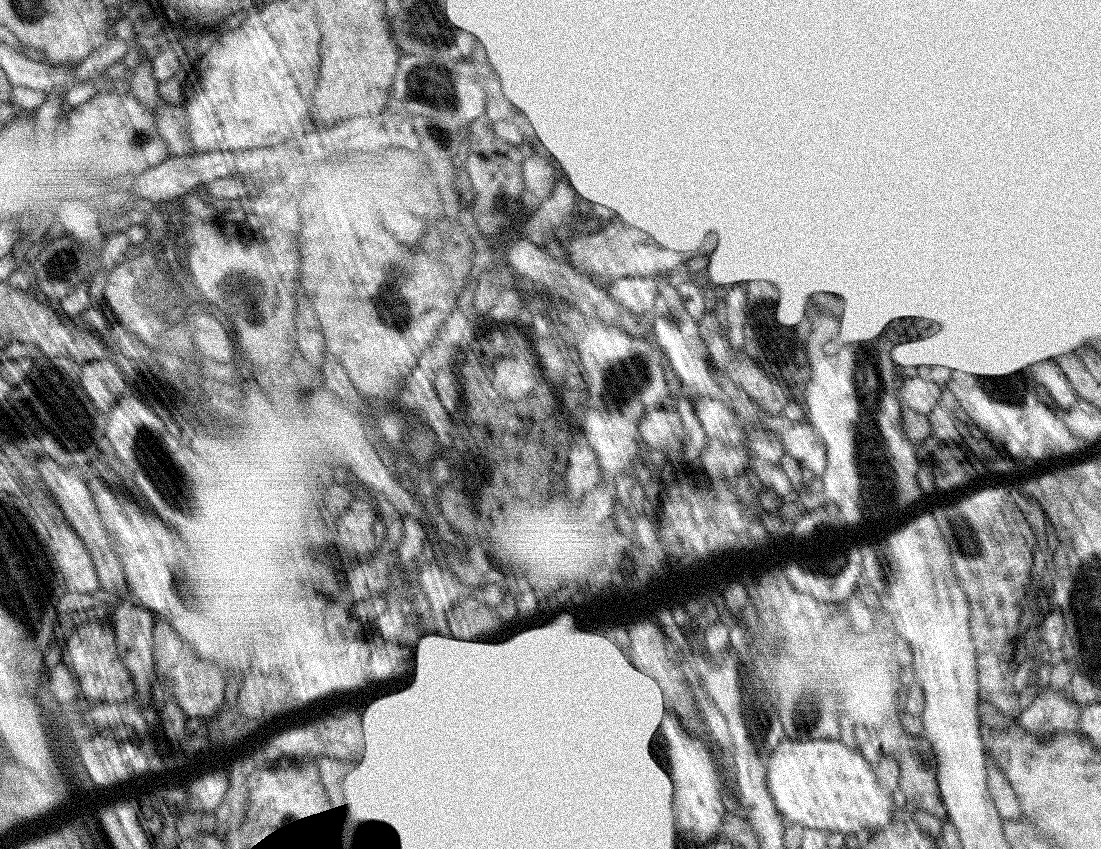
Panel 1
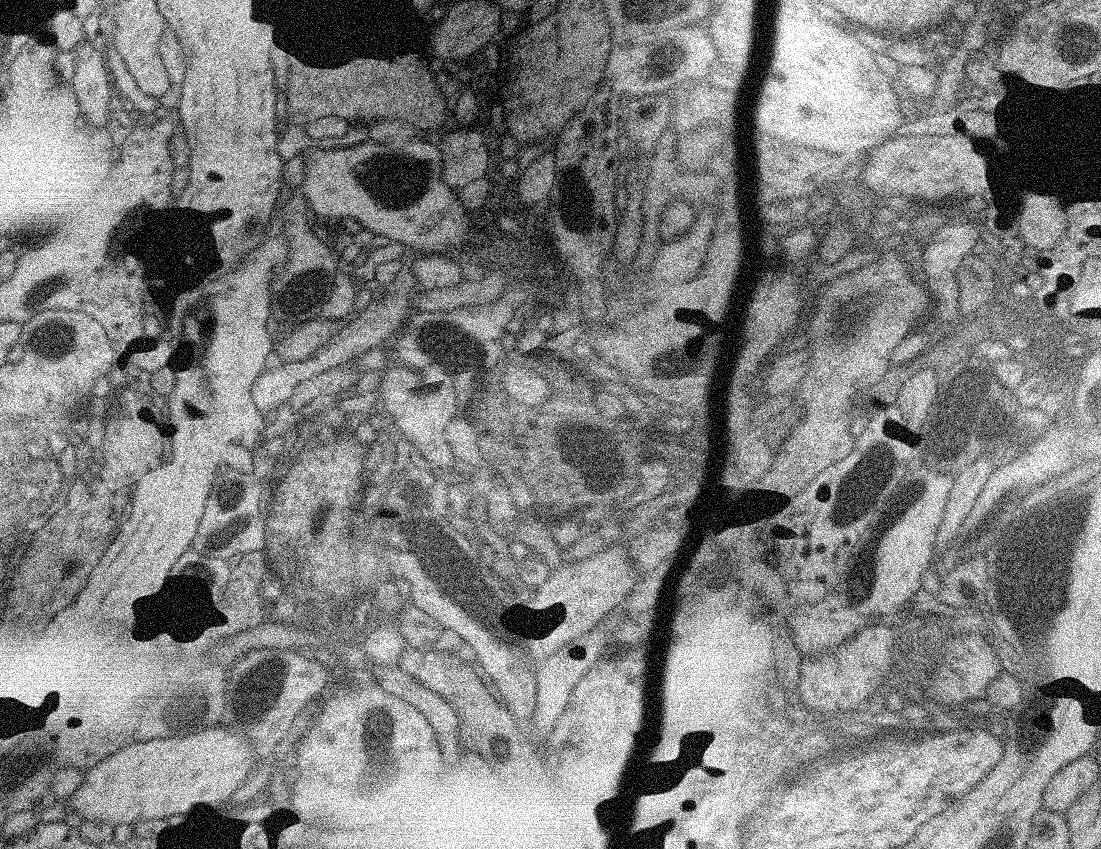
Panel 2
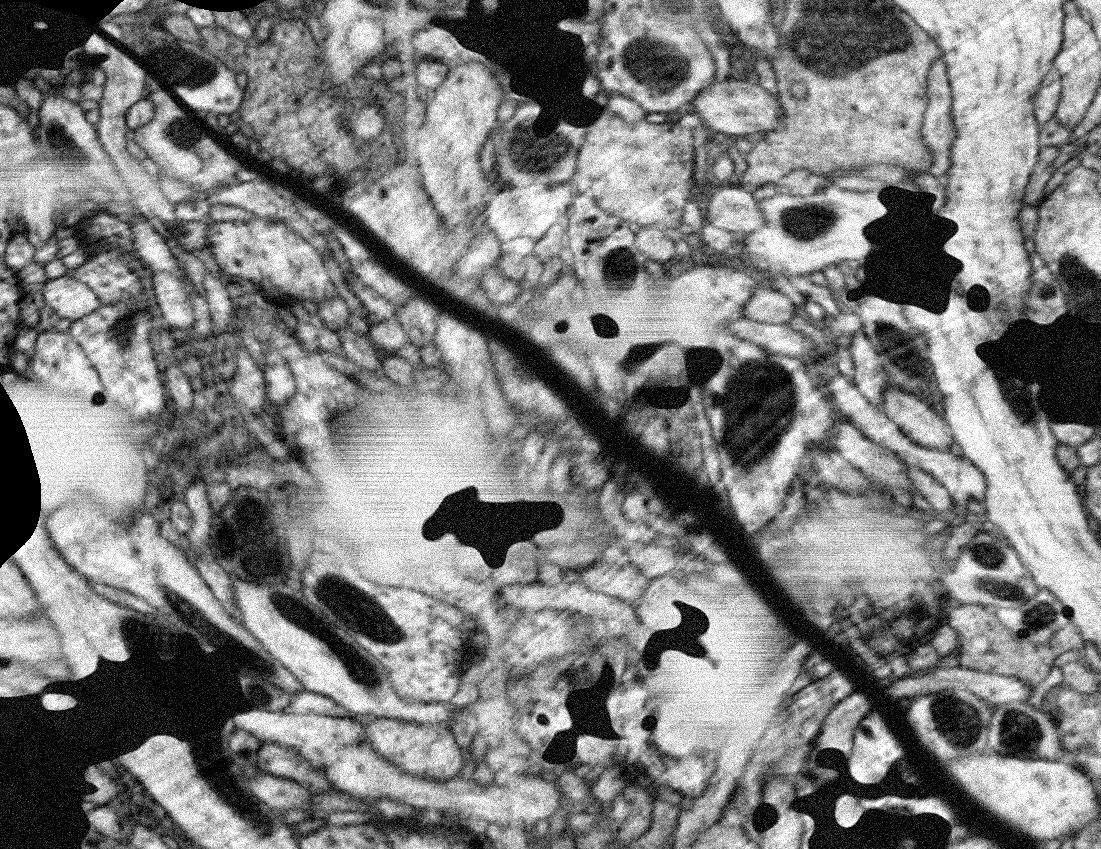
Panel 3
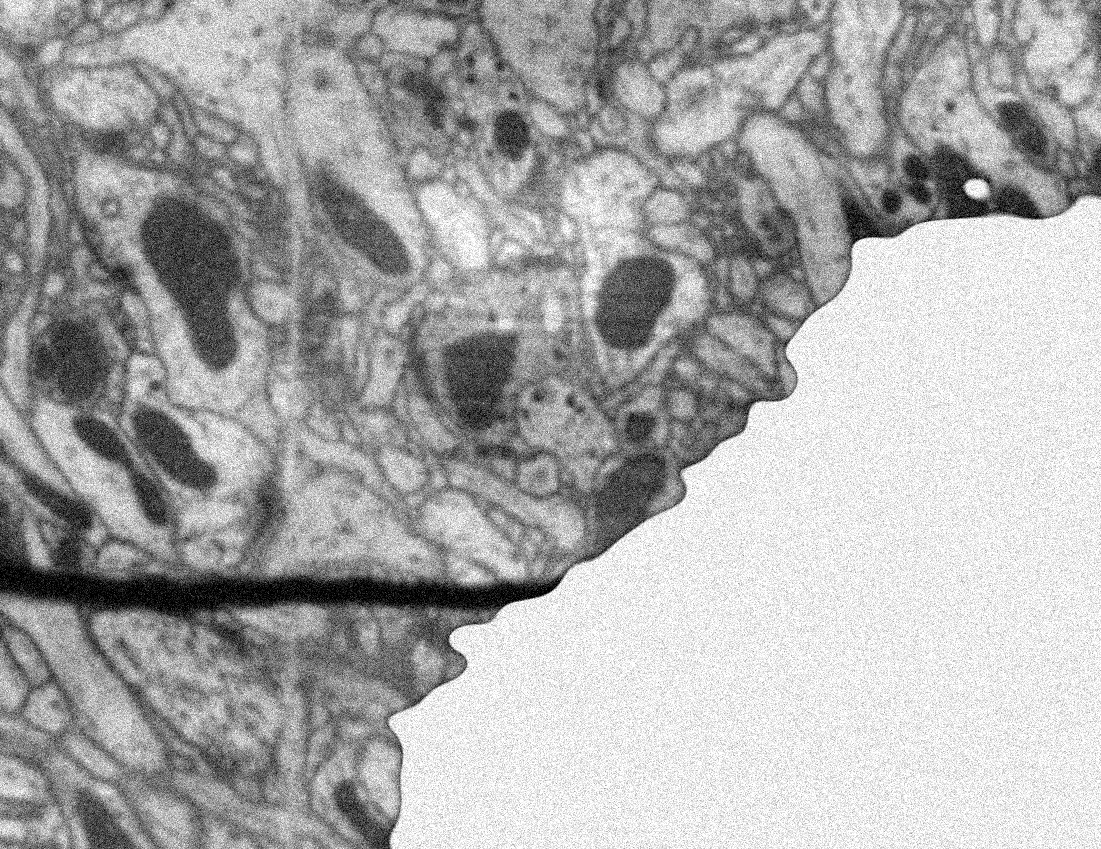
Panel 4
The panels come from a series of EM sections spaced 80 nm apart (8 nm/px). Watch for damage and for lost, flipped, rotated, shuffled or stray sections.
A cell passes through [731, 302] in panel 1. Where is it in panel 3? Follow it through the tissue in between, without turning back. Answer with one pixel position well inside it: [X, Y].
[871, 370]

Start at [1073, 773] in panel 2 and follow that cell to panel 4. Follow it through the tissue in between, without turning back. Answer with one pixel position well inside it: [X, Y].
[23, 652]

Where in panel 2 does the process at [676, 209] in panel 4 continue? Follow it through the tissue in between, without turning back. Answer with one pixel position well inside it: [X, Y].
[433, 272]

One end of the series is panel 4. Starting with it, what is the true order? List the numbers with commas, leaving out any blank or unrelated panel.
4, 3, 2, 1

